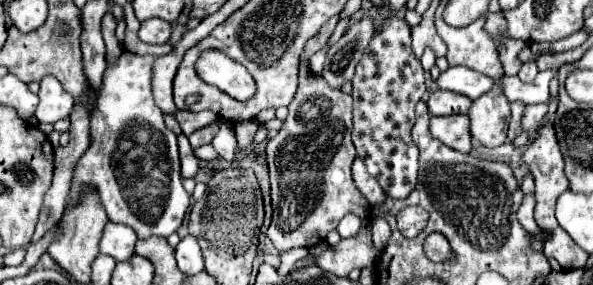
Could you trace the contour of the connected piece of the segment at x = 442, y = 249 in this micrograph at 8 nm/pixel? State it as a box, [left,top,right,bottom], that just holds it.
[426,233,452,263]

